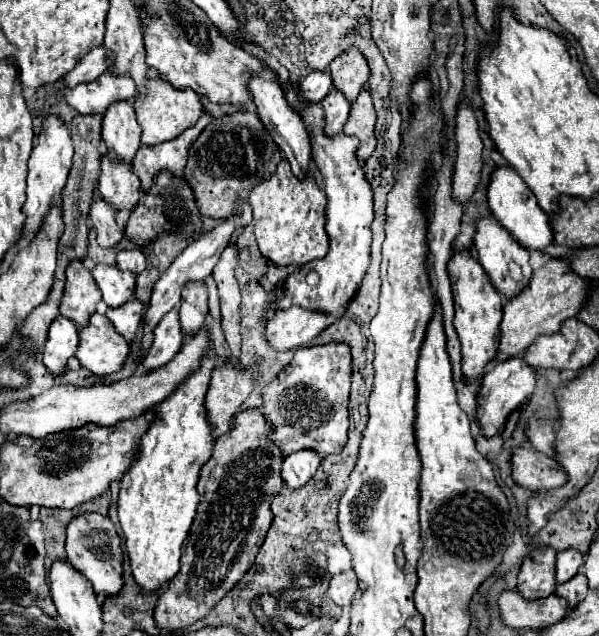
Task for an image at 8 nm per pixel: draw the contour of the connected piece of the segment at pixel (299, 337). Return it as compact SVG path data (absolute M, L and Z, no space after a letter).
M291 306L287 310L277 310L265 324L265 334L271 346L279 352L307 346L315 336L319 336L331 318L325 312L313 312L307 308Z

